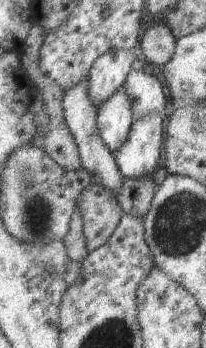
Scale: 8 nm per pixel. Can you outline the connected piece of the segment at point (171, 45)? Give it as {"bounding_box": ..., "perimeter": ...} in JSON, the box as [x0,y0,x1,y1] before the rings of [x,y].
{"bounding_box":[140,20,177,69],"perimeter":[[[155,20],[141,38],[140,46],[146,59],[162,69],[173,60],[177,51],[177,40],[166,25]]]}

